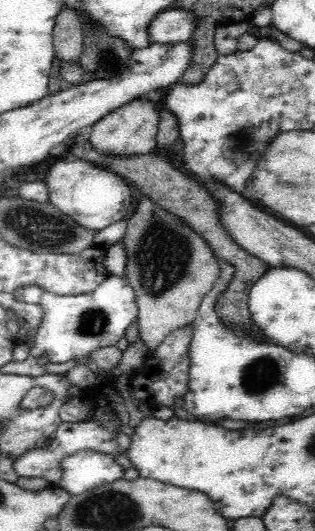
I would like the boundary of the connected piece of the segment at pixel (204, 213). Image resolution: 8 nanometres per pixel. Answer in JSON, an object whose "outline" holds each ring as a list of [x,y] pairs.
{"outline":[[[77,141],[71,145],[71,155],[93,163],[97,167],[103,167],[111,173],[117,173],[119,177],[123,177],[131,187],[135,185],[145,197],[149,197],[157,207],[165,209],[167,213],[179,217],[179,221],[185,221],[199,237],[203,237],[207,241],[207,245],[213,249],[215,257],[219,259],[219,263],[229,263],[229,267],[233,267],[233,279],[229,281],[227,289],[223,293],[219,293],[215,309],[217,315],[221,317],[221,321],[225,323],[233,323],[233,325],[241,325],[245,333],[251,333],[253,327],[249,327],[249,323],[253,321],[251,313],[249,313],[249,291],[251,287],[269,271],[269,267],[249,255],[247,251],[243,251],[225,231],[225,227],[219,223],[219,205],[217,201],[207,193],[207,189],[203,189],[197,181],[193,181],[191,177],[183,175],[181,171],[177,171],[165,157],[161,157],[157,151],[155,153],[147,153],[147,155],[111,155],[111,153],[99,153],[95,151],[95,147],[87,141]]]}

